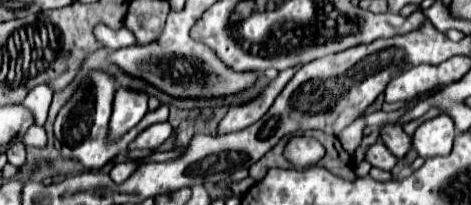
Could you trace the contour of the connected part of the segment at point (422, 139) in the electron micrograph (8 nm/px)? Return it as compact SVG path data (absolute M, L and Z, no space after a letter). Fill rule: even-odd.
M445 114L425 120L417 132L411 136L411 148L417 150L421 158L447 156L451 152L451 144L455 140L453 120Z

